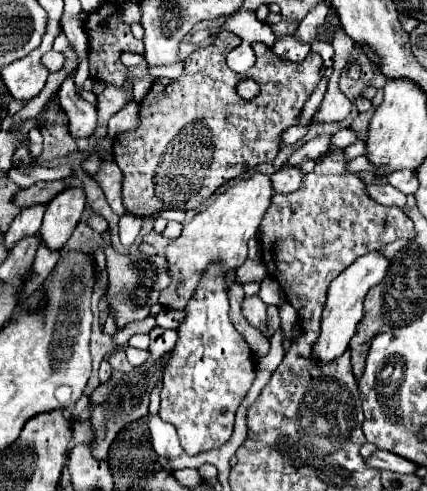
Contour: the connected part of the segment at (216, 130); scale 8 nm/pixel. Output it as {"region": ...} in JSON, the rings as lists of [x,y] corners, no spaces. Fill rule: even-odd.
{"region":[[[221,32],[211,46],[189,54],[183,62],[183,74],[177,80],[159,78],[139,104],[139,126],[117,134],[113,140],[113,160],[123,172],[123,206],[133,216],[151,216],[169,208],[195,210],[219,186],[255,168],[257,164],[271,162],[281,150],[281,134],[297,124],[297,118],[321,80],[321,56],[309,52],[303,62],[283,62],[269,46],[253,44],[257,56],[255,66],[243,74],[233,72],[225,64],[225,56],[241,44],[241,38],[231,32]],[[250,77],[259,82],[261,92],[255,100],[247,102],[237,96],[237,82]]]}

